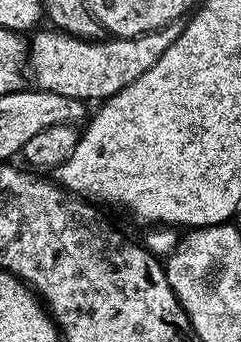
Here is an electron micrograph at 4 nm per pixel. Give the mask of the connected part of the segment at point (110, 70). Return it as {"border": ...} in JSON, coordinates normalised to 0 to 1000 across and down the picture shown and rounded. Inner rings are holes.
{"border":[[[739,73],[676,76],[589,111],[510,117],[365,117],[311,111],[224,82],[166,85],[120,123],[120,216],[145,225],[141,249],[170,263],[237,269],[274,287],[411,287],[440,292],[581,228],[747,105]],[[461,120],[461,123],[444,123]],[[531,132],[531,135],[523,135]],[[531,146],[527,170],[510,155]]]}

